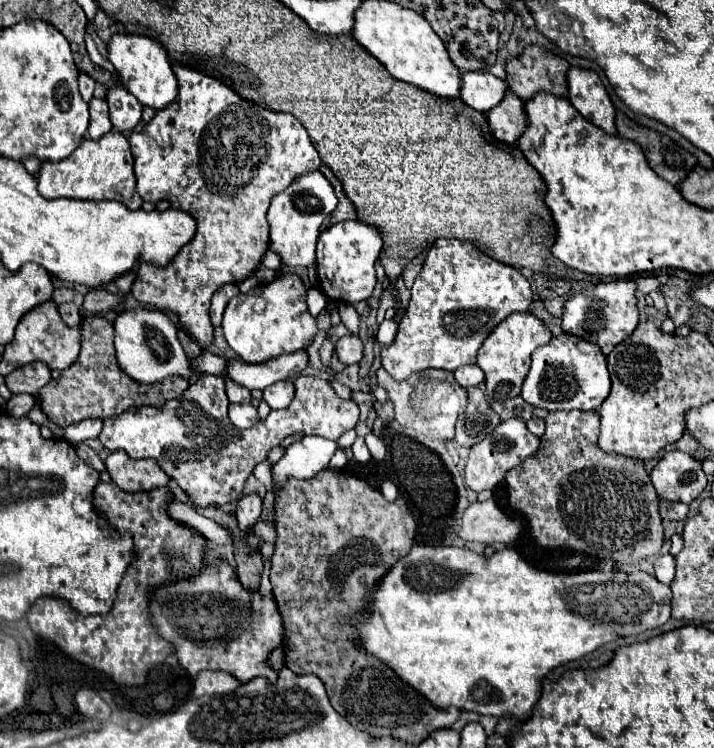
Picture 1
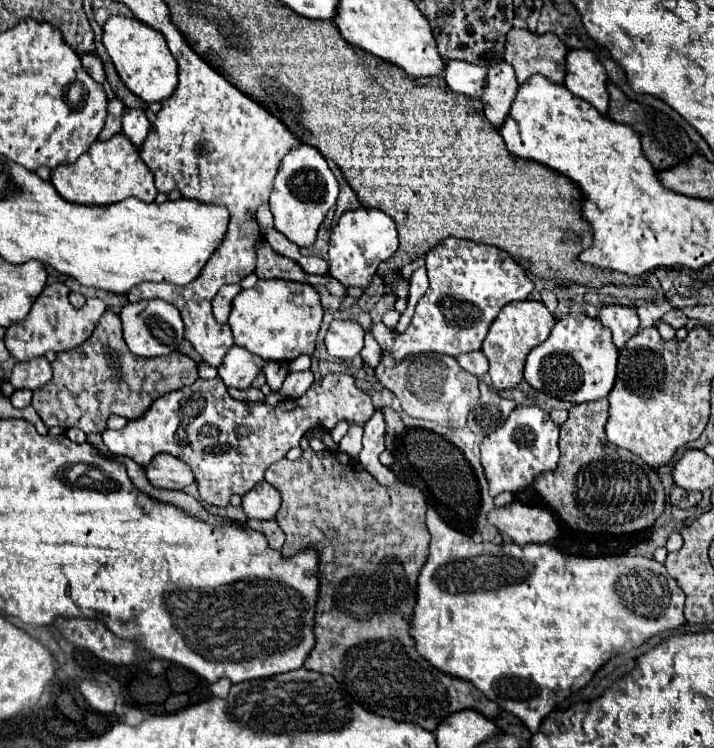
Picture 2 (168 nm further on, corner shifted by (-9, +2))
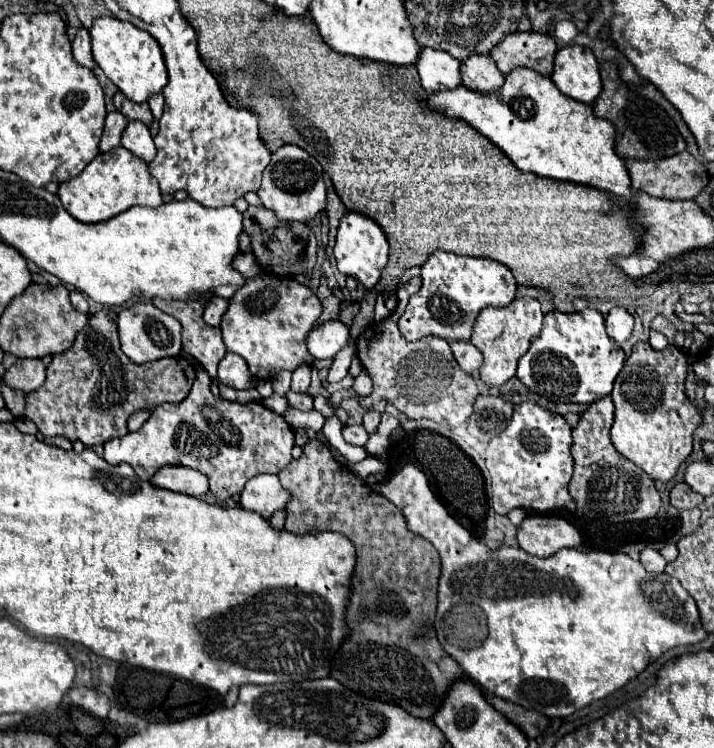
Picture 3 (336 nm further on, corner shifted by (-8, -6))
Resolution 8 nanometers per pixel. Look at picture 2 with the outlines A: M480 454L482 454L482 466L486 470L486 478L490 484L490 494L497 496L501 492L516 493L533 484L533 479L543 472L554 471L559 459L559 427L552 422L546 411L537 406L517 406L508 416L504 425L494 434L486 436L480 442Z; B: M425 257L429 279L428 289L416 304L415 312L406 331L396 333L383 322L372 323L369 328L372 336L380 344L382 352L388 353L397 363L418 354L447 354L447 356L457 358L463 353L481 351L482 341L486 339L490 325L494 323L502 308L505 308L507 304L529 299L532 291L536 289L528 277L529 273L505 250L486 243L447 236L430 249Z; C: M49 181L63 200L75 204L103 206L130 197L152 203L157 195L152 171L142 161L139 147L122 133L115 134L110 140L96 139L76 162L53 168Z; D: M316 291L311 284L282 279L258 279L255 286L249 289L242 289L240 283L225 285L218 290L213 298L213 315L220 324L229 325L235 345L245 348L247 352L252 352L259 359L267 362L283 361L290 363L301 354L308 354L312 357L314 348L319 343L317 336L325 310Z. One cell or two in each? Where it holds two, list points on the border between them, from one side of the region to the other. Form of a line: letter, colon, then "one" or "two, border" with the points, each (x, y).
A: one
B: one
C: one
D: two, border (243, 289), (231, 302), (227, 324)

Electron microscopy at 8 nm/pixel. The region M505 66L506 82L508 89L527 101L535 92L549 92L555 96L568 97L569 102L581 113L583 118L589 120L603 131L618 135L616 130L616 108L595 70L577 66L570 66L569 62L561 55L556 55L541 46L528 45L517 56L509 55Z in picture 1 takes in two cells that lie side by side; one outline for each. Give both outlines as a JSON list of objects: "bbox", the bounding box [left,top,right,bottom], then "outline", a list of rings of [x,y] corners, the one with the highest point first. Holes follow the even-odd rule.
[{"bbox":[505,45,570,101],"outline":[[[528,45],[517,56],[509,55],[505,66],[508,89],[527,101],[535,92],[549,92],[555,96],[568,97],[567,72],[570,64],[561,55],[556,55],[541,46]]]},{"bbox":[567,66,618,135],"outline":[[[570,66],[567,74],[568,100],[581,113],[603,131],[618,135],[616,130],[616,108],[595,70]]]}]

